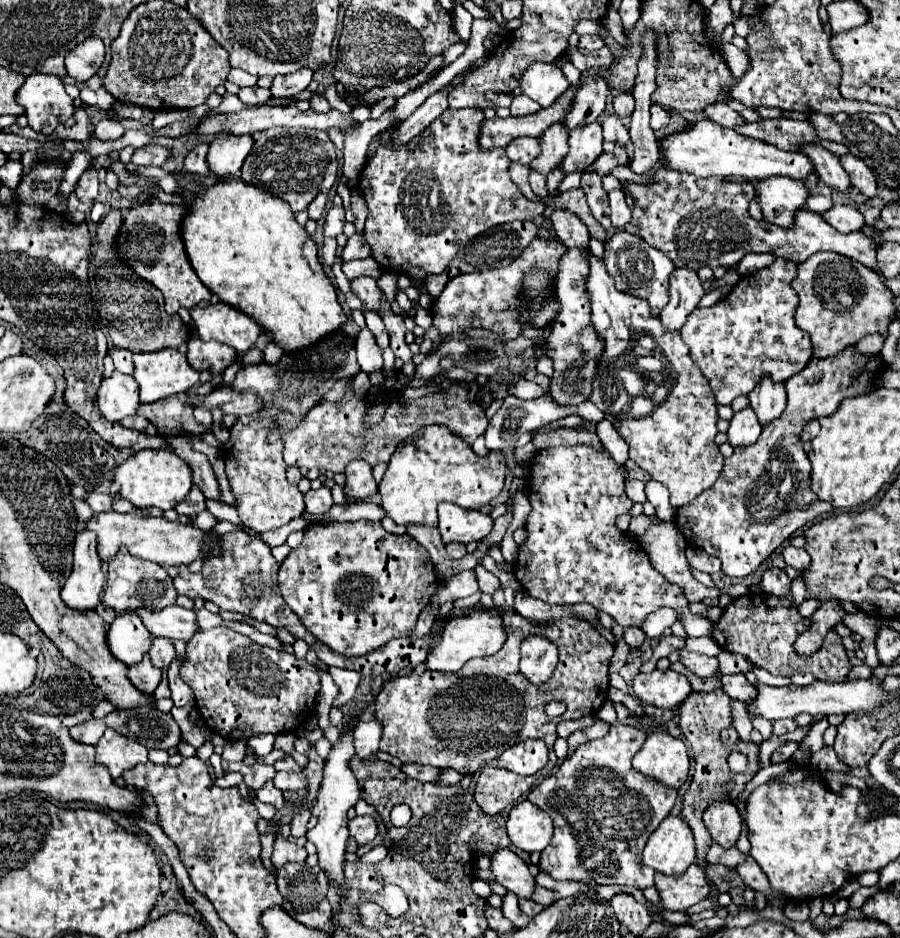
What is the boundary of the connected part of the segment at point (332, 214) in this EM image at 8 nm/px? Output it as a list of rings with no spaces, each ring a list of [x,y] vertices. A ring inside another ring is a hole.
[[[333,206],[329,208],[327,216],[325,216],[325,224],[323,224],[323,234],[329,236],[339,236],[343,232],[345,226],[345,208],[343,206]]]

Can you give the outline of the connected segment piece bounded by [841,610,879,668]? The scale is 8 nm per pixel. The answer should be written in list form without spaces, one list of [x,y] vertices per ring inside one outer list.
[[[857,612],[857,614],[847,614],[847,616],[843,616],[843,620],[841,620],[849,630],[853,630],[853,632],[857,632],[857,634],[861,634],[861,650],[863,650],[863,654],[865,654],[865,660],[863,660],[863,664],[865,666],[869,666],[869,668],[877,668],[877,662],[879,662],[879,658],[877,658],[877,654],[875,654],[875,636],[877,636],[877,630],[875,630],[875,618],[871,618],[871,616],[867,616],[865,612]]]

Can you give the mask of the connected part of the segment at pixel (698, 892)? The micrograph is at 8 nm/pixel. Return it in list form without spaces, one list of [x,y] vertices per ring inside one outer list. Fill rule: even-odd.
[[[691,864],[681,876],[655,874],[655,888],[659,890],[661,906],[671,912],[687,910],[689,906],[705,900],[711,892],[711,886],[697,864]]]

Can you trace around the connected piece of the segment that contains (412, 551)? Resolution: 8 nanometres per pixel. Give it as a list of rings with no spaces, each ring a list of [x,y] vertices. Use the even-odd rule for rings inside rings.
[[[329,522],[325,526],[307,526],[301,548],[293,548],[283,560],[277,584],[285,604],[301,618],[305,628],[325,646],[343,656],[361,656],[379,650],[389,640],[405,638],[415,628],[421,610],[431,602],[439,588],[437,572],[429,552],[407,534],[391,534],[381,522]]]

